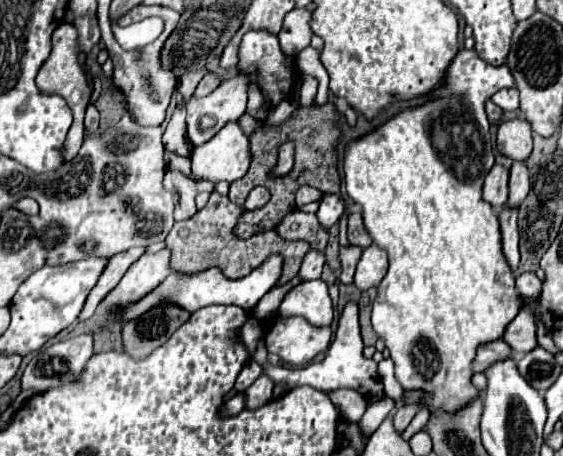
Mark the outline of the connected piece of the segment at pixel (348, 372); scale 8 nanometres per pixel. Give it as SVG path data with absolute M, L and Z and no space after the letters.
M347 303L343 313L341 313L341 319L339 319L339 327L337 327L337 333L335 333L335 339L325 355L323 361L315 361L311 365L307 365L305 369L287 369L287 367L275 367L267 361L267 349L263 345L263 337L259 339L259 345L257 345L257 351L253 353L253 359L263 367L263 371L275 381L275 383L287 383L289 387L297 387L297 385L309 385L313 389L328 392L330 391L330 385L335 387L355 389L357 393L361 393L365 397L365 401L371 405L375 401L381 401L385 397L385 391L383 391L383 383L377 375L377 363L373 359L365 359L363 357L363 341L361 341L361 331L359 331L359 311L357 311L357 305L355 303Z

